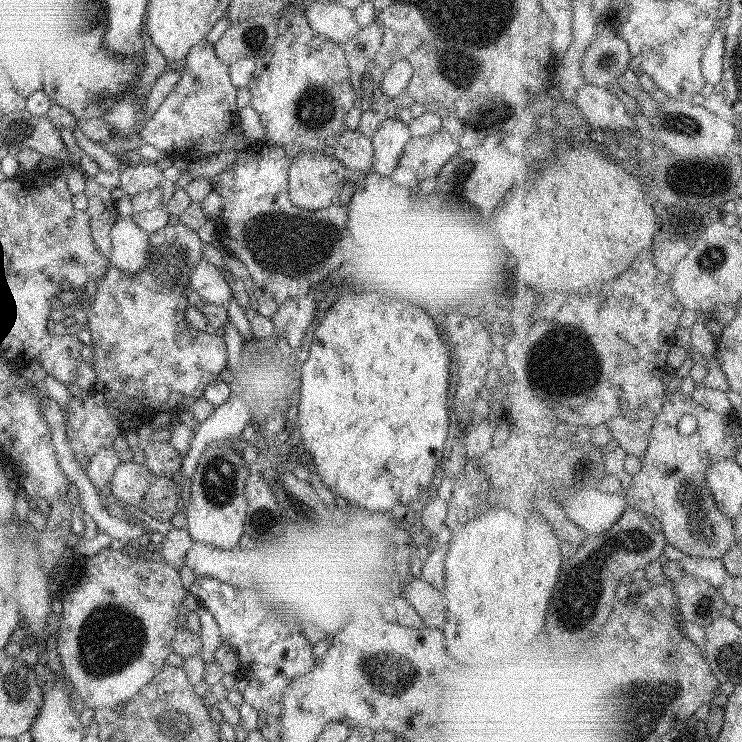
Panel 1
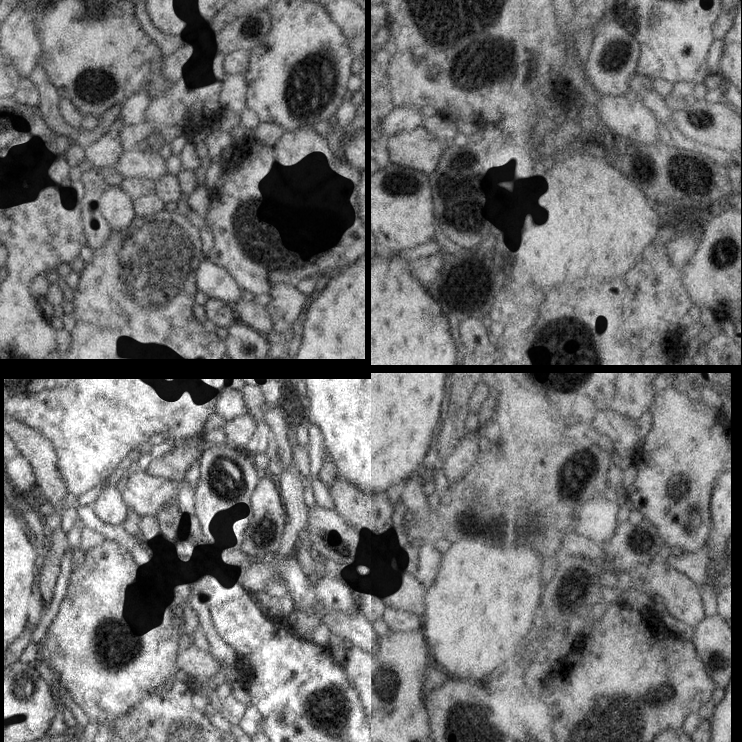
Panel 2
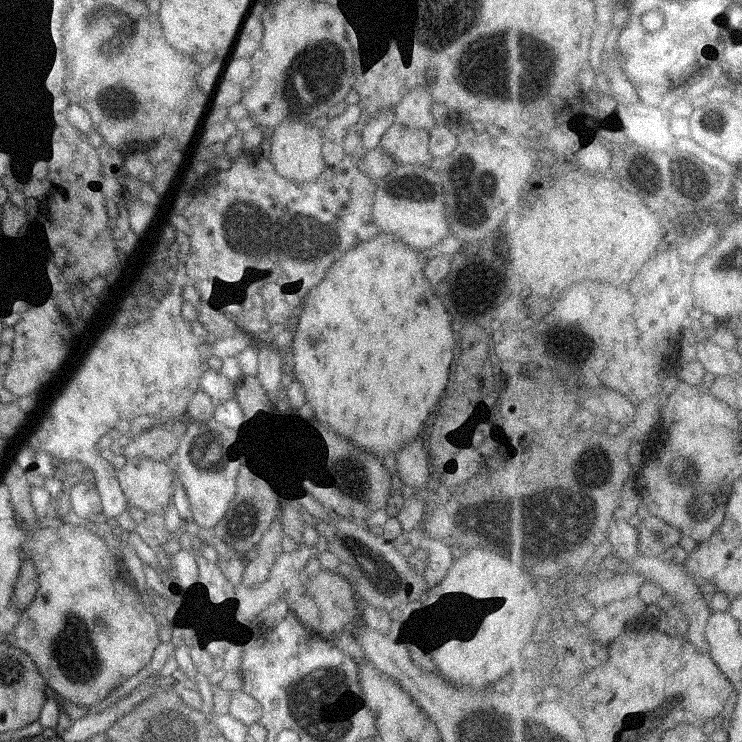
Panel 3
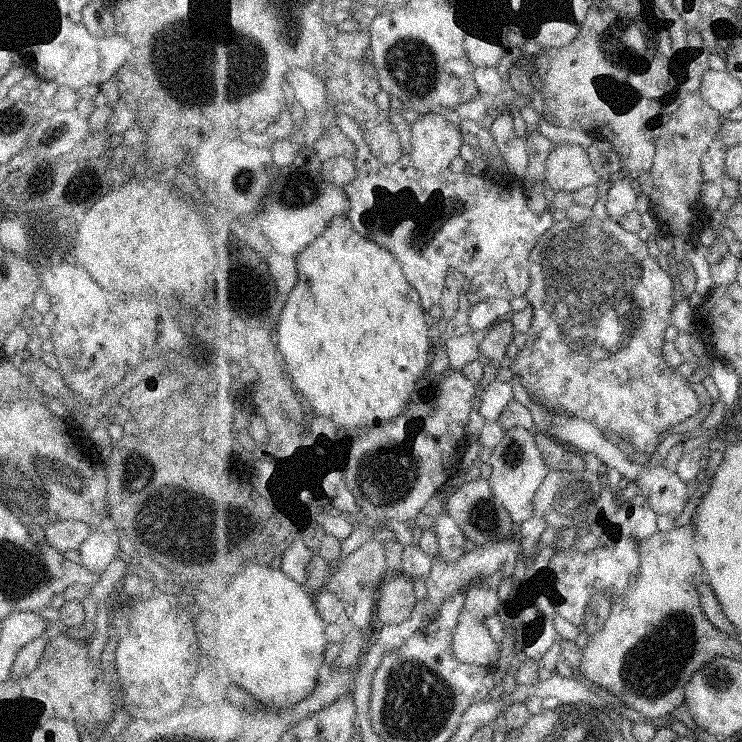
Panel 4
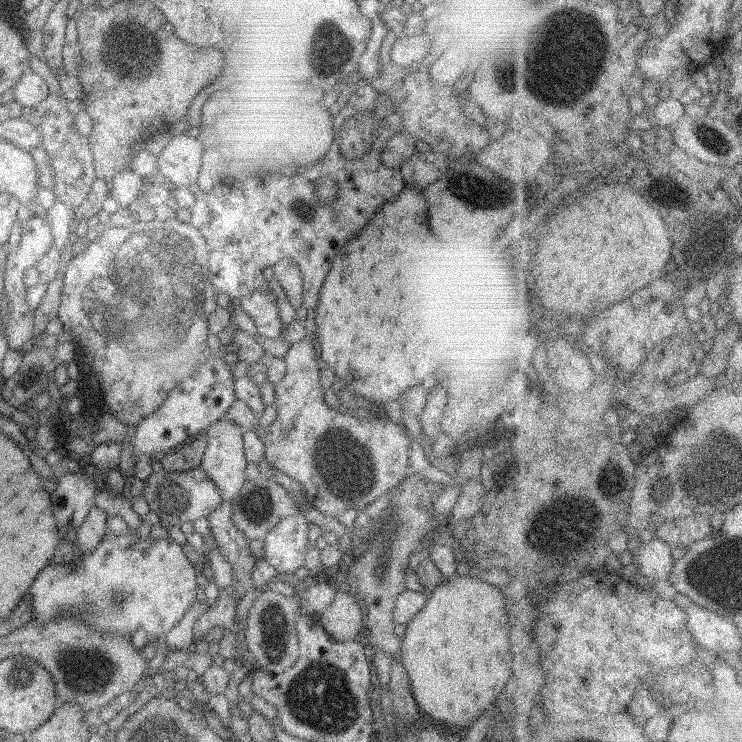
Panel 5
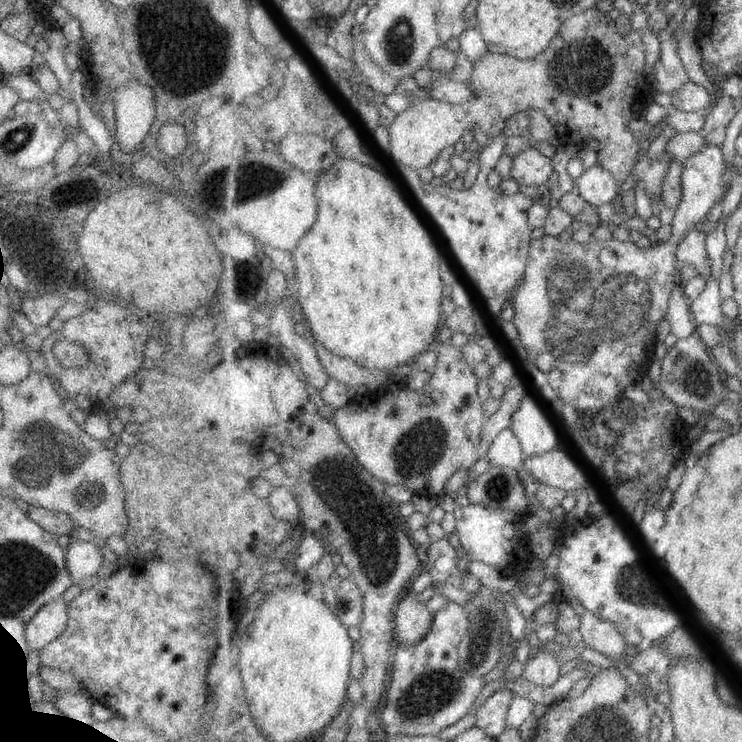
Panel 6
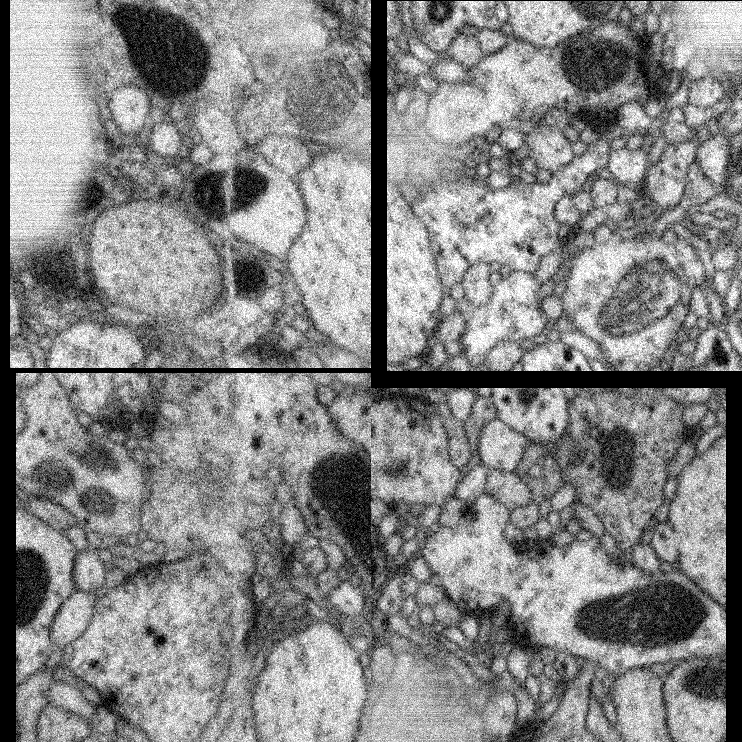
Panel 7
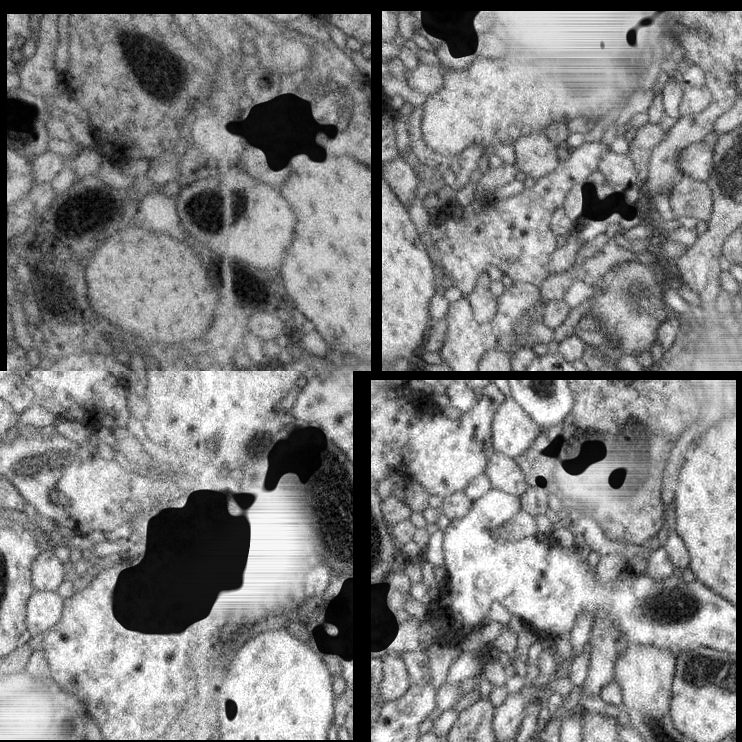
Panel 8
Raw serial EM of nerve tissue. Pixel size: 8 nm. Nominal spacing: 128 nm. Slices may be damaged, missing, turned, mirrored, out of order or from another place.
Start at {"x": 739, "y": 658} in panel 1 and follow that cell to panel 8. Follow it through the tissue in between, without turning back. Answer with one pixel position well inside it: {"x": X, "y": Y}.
{"x": 44, "y": 610}

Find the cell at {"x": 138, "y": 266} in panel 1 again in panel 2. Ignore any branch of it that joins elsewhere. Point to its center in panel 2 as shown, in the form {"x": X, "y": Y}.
{"x": 113, "y": 206}

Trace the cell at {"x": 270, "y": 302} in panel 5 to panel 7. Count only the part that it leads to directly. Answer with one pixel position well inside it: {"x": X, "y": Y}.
{"x": 513, "y": 314}

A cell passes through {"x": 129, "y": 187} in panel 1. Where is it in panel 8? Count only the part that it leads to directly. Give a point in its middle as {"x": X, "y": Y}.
{"x": 537, "y": 155}

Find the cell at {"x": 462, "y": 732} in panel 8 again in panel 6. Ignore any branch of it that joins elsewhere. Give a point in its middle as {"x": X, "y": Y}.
{"x": 492, "y": 718}

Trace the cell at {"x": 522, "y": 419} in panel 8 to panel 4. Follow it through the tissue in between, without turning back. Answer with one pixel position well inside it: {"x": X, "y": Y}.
{"x": 518, "y": 469}

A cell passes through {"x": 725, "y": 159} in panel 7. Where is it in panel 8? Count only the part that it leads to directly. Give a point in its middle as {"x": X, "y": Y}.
{"x": 698, "y": 161}

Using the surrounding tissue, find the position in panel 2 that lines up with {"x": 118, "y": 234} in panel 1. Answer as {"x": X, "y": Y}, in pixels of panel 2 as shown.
{"x": 111, "y": 222}

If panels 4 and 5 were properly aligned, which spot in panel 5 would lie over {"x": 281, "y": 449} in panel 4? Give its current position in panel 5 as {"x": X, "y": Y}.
{"x": 460, "y": 449}

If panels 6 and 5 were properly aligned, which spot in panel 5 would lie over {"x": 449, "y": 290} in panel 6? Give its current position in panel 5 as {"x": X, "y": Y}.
{"x": 310, "y": 303}

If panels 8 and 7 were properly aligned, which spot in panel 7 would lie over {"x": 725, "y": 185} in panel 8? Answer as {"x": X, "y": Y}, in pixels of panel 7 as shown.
{"x": 729, "y": 175}

